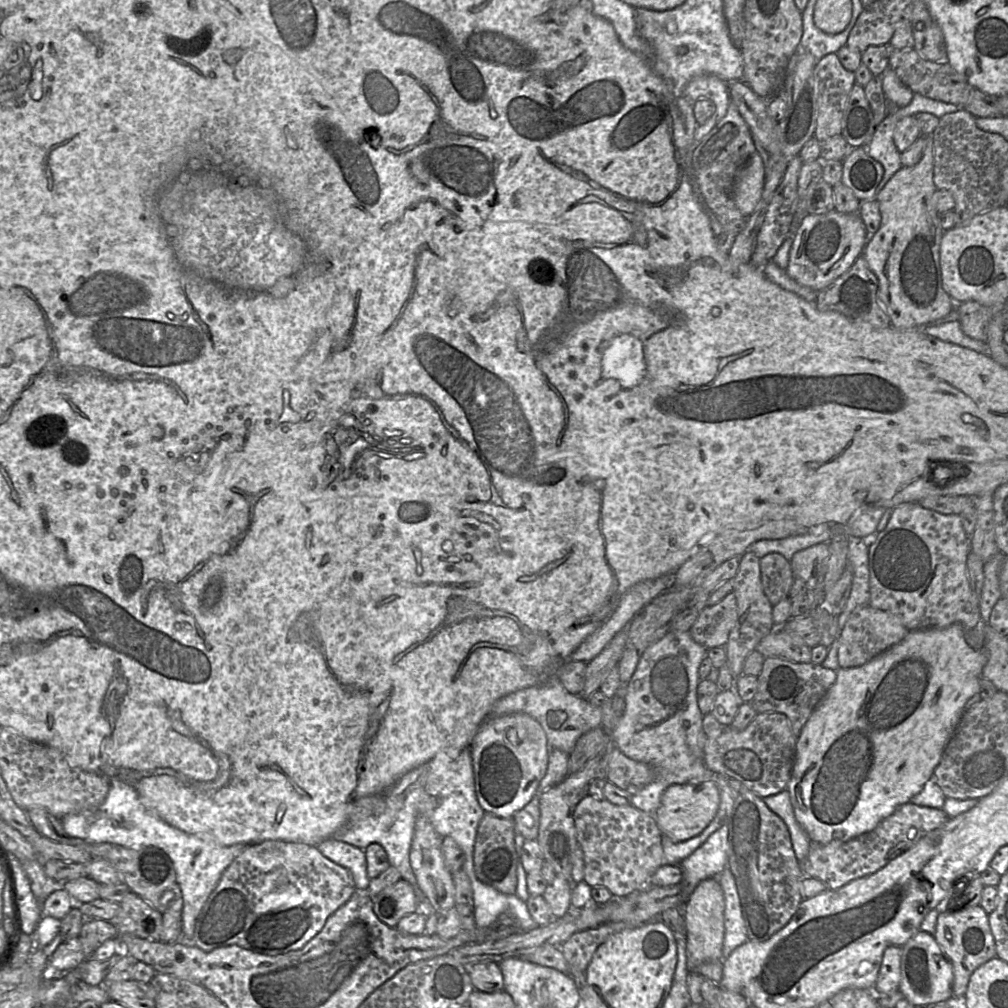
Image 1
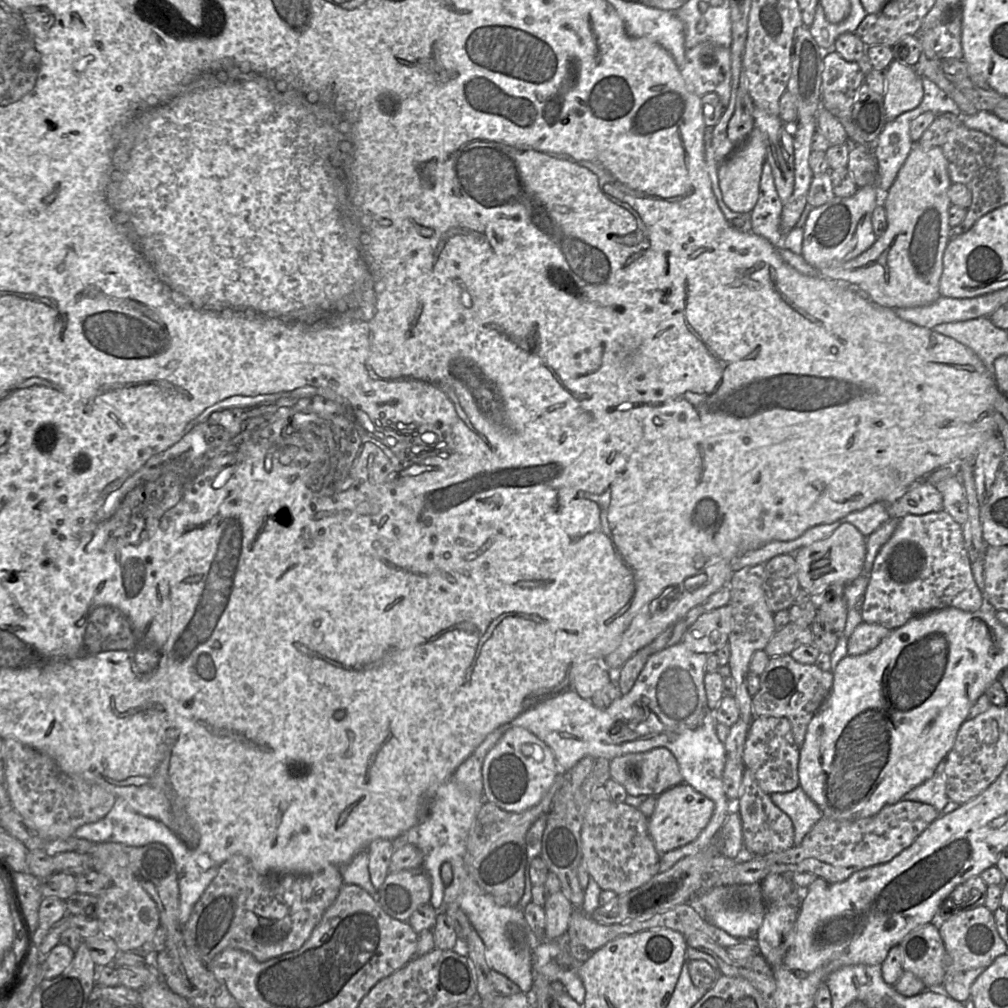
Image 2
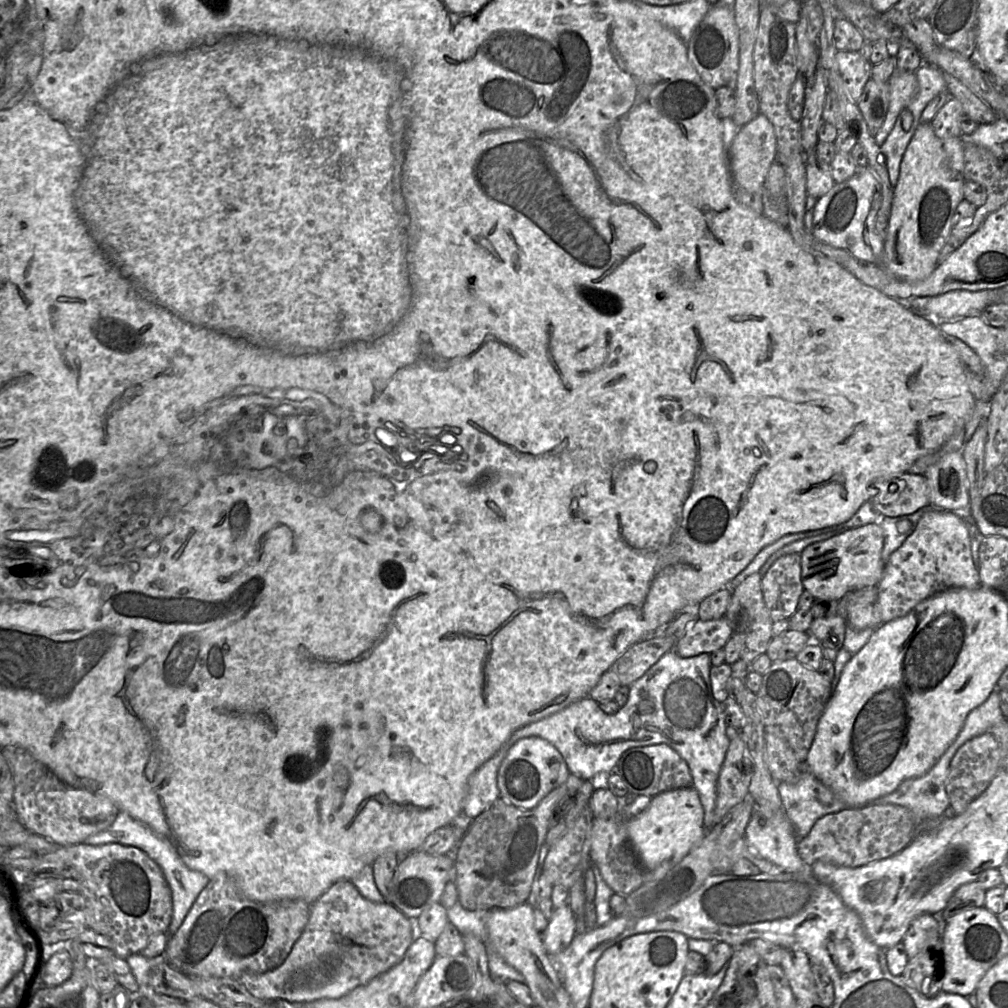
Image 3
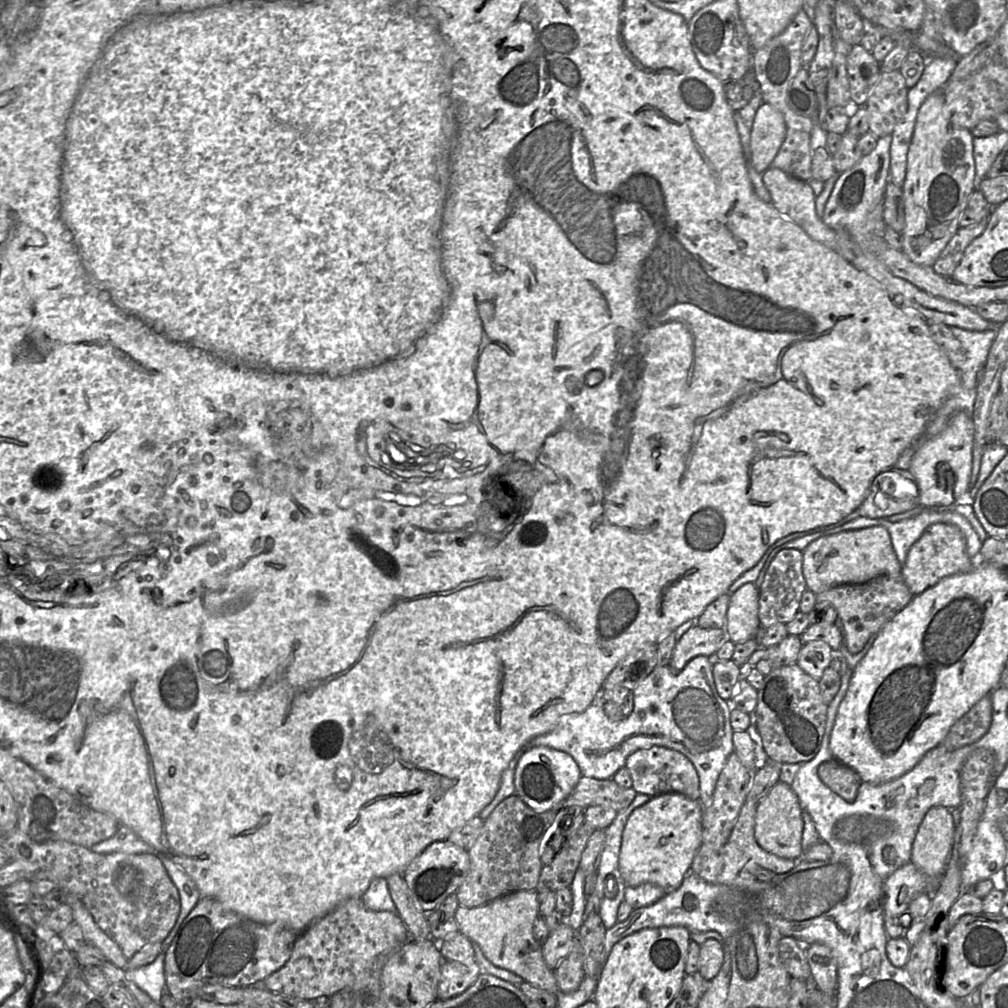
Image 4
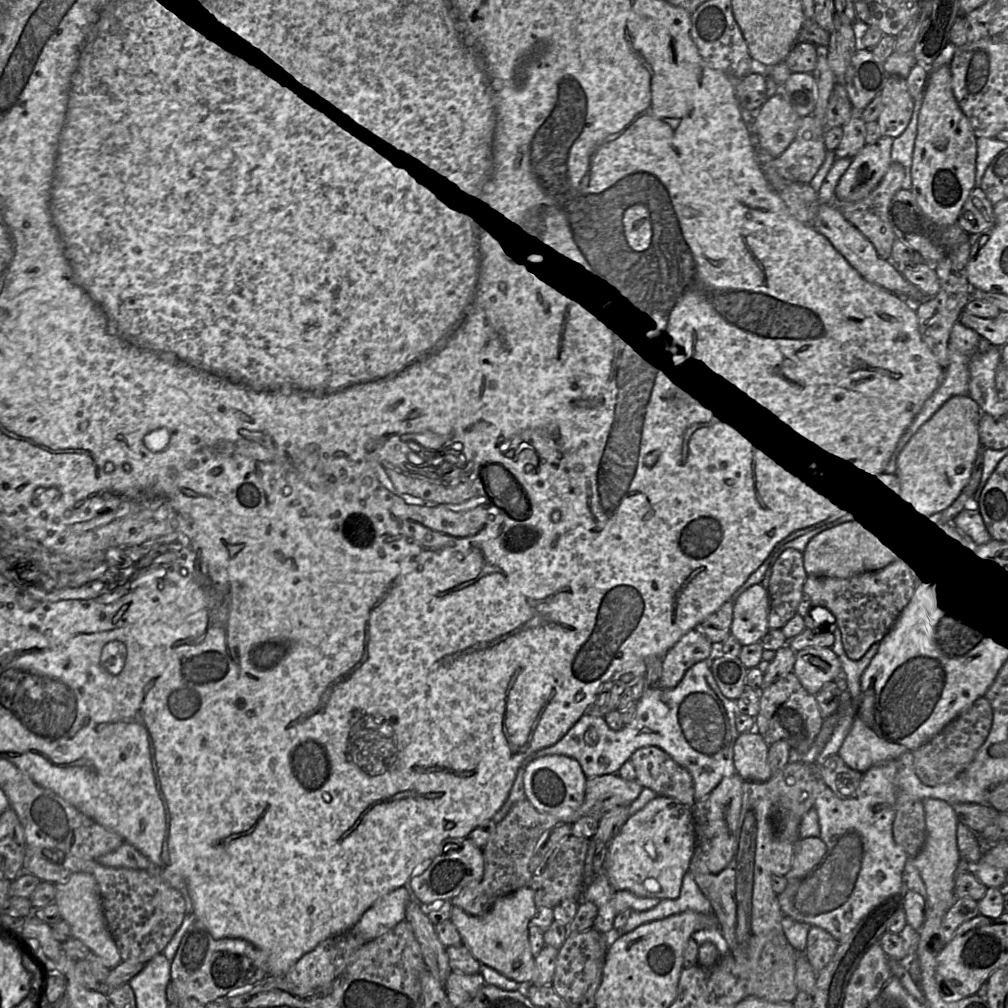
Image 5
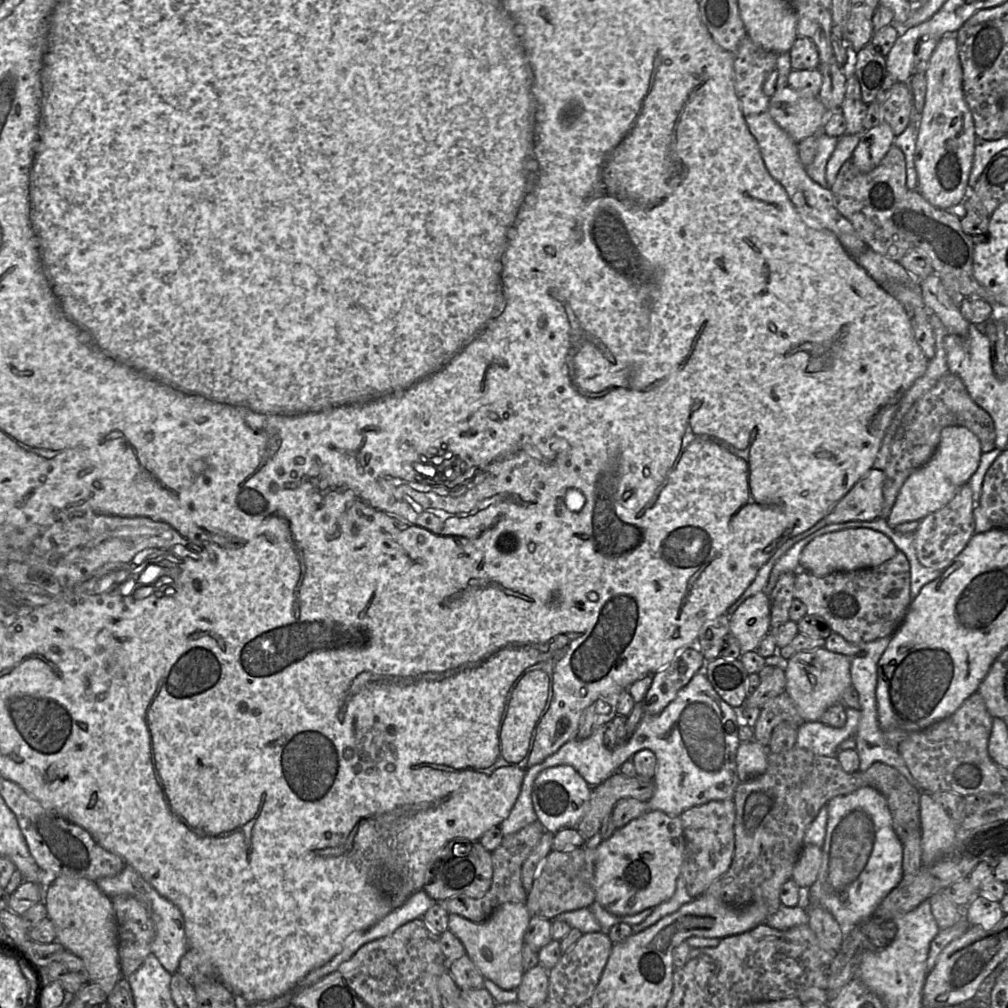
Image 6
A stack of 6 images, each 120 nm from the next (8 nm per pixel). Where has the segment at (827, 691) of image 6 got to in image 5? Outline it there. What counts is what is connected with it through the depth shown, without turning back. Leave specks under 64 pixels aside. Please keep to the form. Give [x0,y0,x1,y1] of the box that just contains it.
[792,647,842,695]

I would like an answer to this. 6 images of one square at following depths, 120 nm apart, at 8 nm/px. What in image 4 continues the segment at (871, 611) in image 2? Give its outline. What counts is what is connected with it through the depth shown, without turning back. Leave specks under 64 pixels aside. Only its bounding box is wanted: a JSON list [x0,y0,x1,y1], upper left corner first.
[901,523,974,596]

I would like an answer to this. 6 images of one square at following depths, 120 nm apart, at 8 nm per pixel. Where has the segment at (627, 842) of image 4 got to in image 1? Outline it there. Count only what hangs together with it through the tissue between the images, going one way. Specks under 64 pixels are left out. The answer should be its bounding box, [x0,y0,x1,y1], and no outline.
[655,781,720,842]

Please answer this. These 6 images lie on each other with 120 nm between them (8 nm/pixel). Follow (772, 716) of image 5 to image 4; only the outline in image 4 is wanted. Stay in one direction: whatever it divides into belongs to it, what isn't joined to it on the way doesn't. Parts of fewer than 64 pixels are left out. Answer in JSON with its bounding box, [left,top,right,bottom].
[752,663,828,763]

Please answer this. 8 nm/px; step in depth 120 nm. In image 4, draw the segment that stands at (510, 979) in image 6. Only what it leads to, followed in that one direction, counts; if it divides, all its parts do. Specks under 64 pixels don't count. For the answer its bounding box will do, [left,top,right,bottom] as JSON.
[455,891,558,993]

